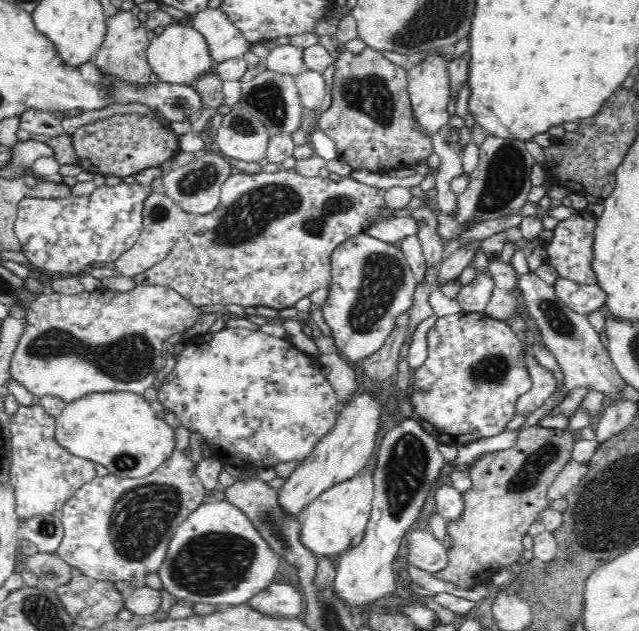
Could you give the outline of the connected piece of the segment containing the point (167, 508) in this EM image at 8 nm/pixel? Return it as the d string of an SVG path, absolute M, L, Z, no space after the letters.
M178 426L174 429L176 444L174 452L162 463L159 464L151 473L146 476L132 477L132 478L120 478L116 475L108 474L107 476L94 476L90 480L83 482L80 488L77 488L65 501L64 504L59 508L58 513L63 524L63 537L58 545L57 553L59 556L72 568L79 569L82 574L102 580L105 582L131 582L142 585L148 574L152 572L158 572L160 566L164 563L164 558L168 550L168 543L171 541L172 533L176 530L177 524L180 524L183 520L187 519L188 514L192 510L198 508L200 503L203 503L203 498L206 495L203 484L200 479L197 478L194 472L194 466L192 460L184 453L189 447L189 438L192 432L188 432L186 428Z

